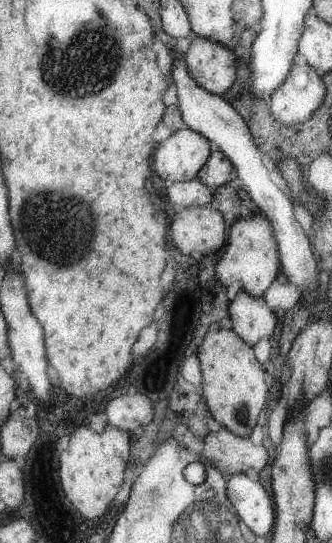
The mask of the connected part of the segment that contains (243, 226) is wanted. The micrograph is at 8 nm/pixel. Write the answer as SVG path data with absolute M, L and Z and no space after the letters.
M264 211L252 215L252 217L240 217L232 223L229 231L229 243L226 244L224 255L216 263L215 271L218 281L224 287L230 287L234 281L242 285L242 290L254 297L263 297L270 283L276 279L280 263L278 263L278 251L276 251L273 222L270 221Z

